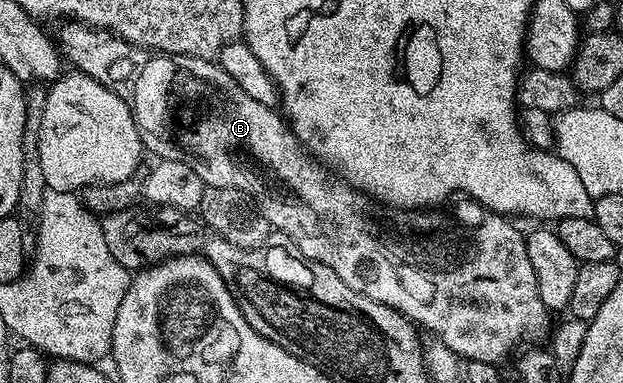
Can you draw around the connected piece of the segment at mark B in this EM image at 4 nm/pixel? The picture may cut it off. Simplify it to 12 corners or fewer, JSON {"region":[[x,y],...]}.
{"region":[[57,41],[148,154],[460,359],[553,329],[514,220],[347,184],[205,57]]}

